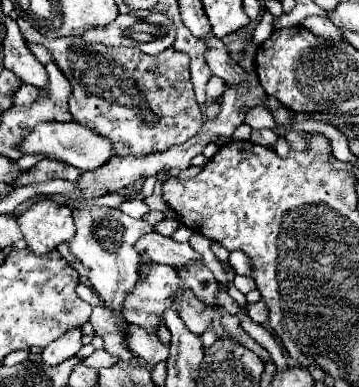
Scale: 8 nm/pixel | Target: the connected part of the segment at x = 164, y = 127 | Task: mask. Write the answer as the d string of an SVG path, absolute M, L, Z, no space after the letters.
M17 18L21 34L31 44L43 44L73 86L69 108L73 120L93 128L113 144L115 156L147 156L169 150L193 138L203 124L201 108L195 100L189 56L167 48L161 54L141 54L137 48L85 44L81 36L47 38L29 22Z

